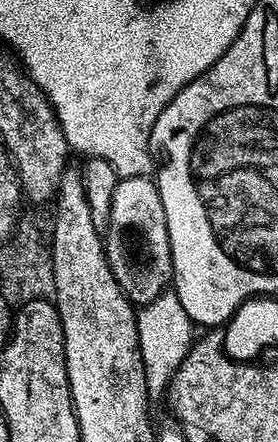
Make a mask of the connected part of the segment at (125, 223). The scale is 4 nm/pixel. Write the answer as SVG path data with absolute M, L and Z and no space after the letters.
M150 177L120 178L105 231L109 268L125 296L142 308L172 285L171 245L158 185Z

